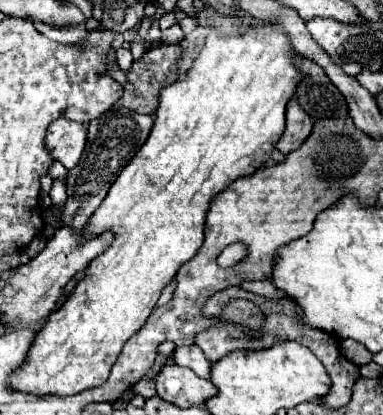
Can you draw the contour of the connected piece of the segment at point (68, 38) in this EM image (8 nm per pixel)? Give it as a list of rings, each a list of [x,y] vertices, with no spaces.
[[[35,21],[34,25],[37,26],[37,30],[39,30],[41,34],[45,34],[47,38],[57,40],[57,42],[63,42],[63,44],[75,44],[75,42],[83,40],[85,34],[87,34],[87,28],[85,28],[85,26],[73,26],[73,28],[69,28],[69,30],[57,30],[57,28],[53,28],[53,26],[45,26],[41,21]]]

